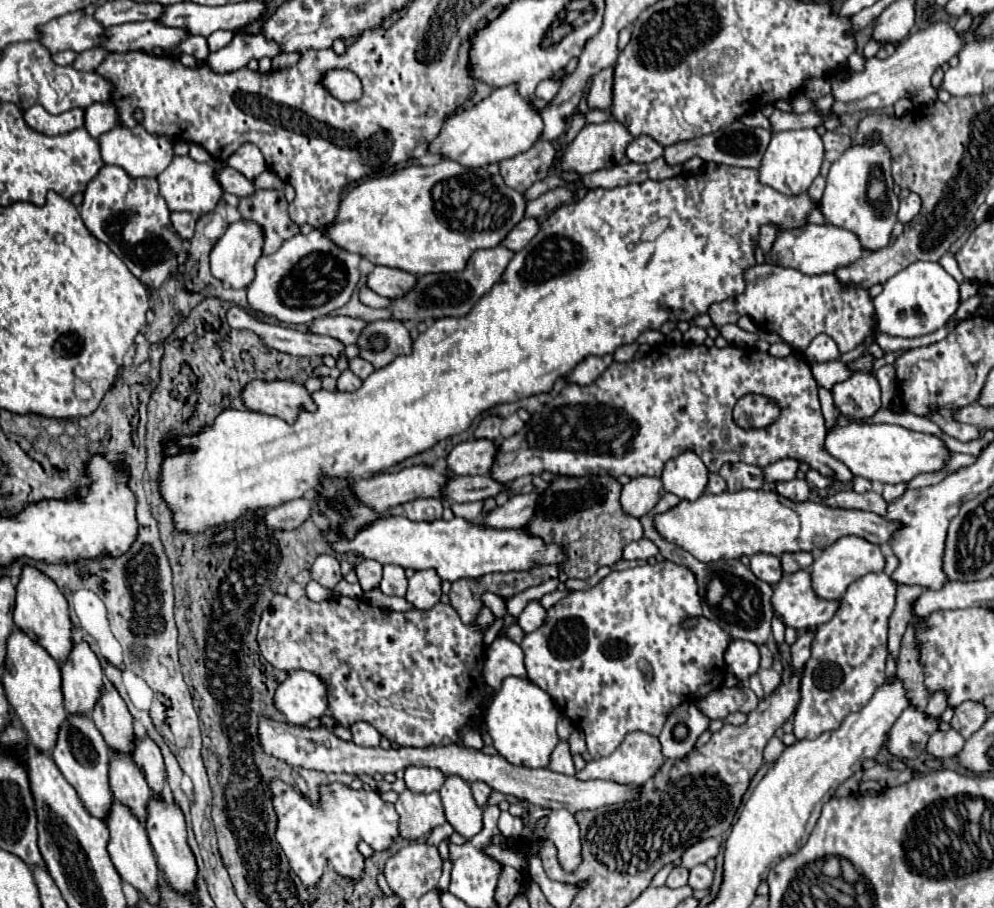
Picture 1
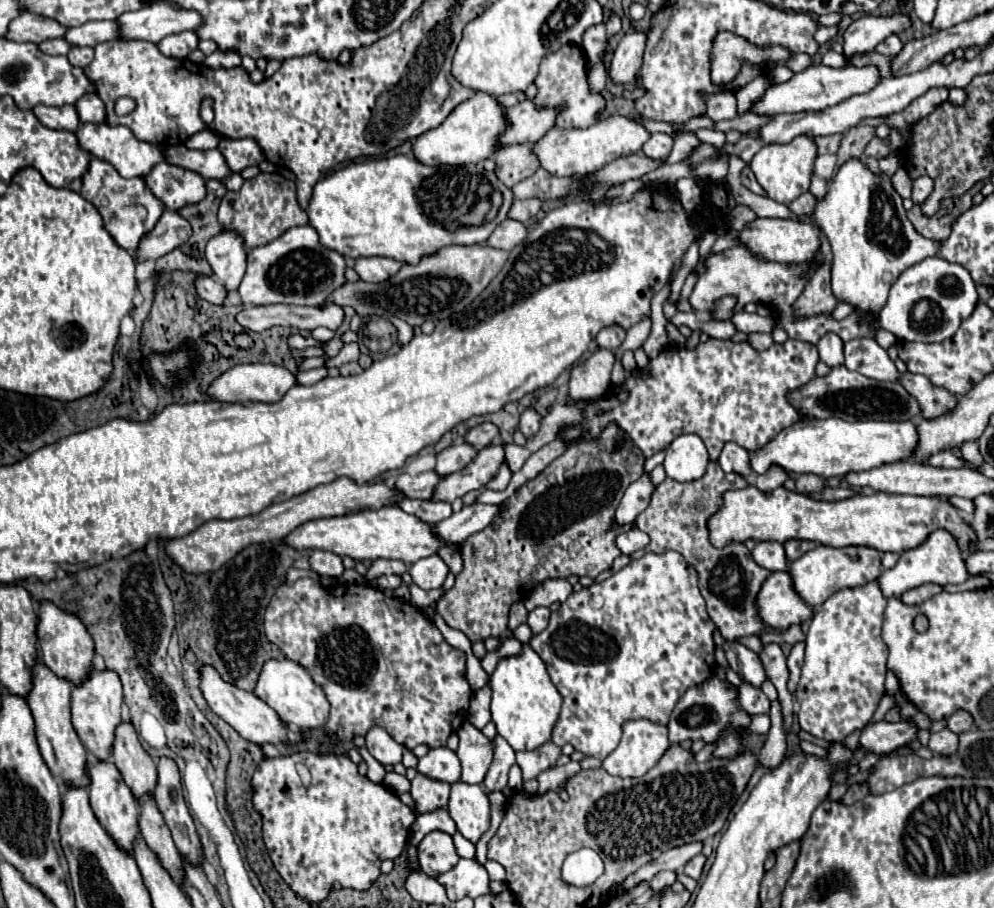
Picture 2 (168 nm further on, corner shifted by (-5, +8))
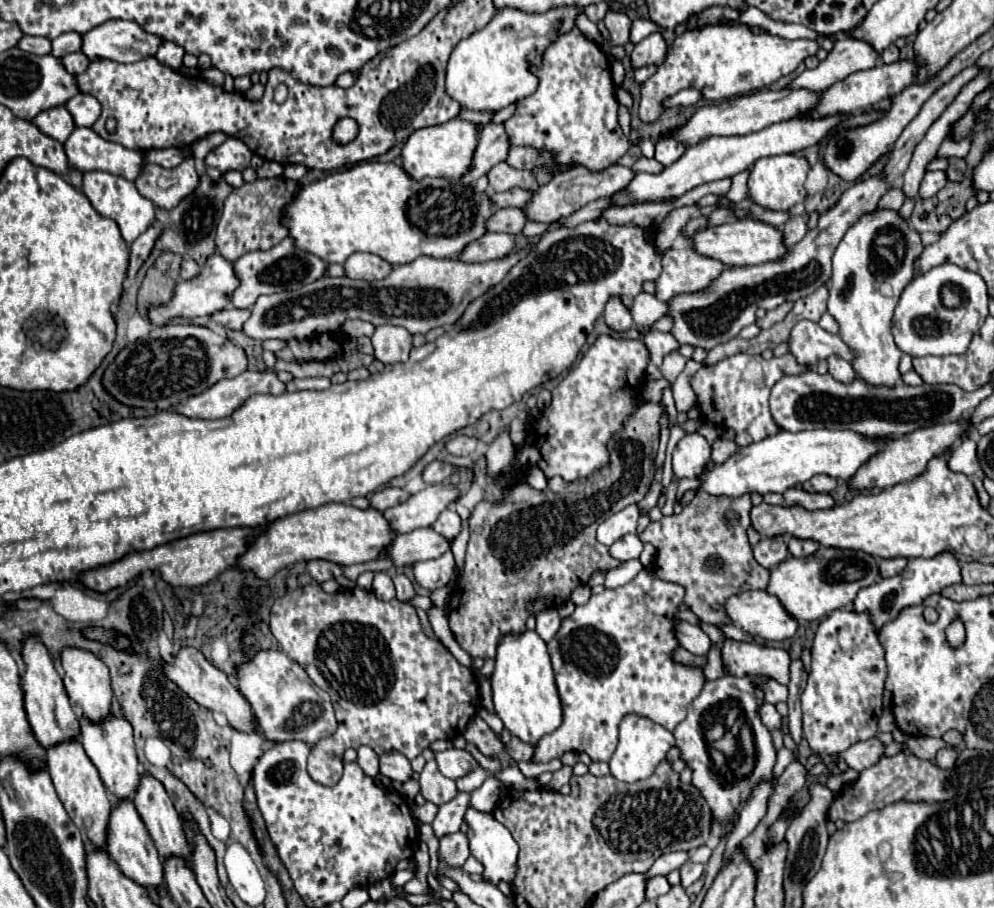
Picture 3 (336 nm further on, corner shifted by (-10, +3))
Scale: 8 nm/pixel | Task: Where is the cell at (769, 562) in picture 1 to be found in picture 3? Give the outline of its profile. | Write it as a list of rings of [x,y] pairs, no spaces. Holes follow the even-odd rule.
[[[763,536],[757,542],[757,546],[753,546],[753,556],[763,568],[767,568],[767,570],[775,568],[779,562],[783,562],[789,556],[785,538],[783,536],[773,536],[773,538]]]

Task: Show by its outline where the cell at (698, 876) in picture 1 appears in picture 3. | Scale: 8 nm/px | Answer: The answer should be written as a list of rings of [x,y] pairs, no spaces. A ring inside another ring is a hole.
[[[685,862],[681,868],[681,886],[689,888],[695,880],[699,880],[699,876],[703,874],[703,864],[693,864],[693,862]]]

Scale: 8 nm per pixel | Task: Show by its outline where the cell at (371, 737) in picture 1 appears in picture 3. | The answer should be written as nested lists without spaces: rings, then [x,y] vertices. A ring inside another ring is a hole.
[[[389,752],[381,756],[381,774],[393,782],[407,782],[413,774],[411,762],[399,754],[399,752]]]

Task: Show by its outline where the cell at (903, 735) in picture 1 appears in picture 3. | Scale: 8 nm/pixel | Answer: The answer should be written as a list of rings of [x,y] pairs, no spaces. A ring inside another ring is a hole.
[[[871,738],[867,742],[857,742],[855,746],[847,748],[843,754],[835,754],[835,760],[843,760],[849,768],[861,772],[869,766],[873,766],[875,762],[879,762],[879,758],[883,756],[883,744],[877,738]]]

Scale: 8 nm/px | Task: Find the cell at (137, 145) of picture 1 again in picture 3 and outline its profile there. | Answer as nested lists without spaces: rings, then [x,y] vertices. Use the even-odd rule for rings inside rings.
[[[75,128],[63,144],[69,166],[73,170],[103,170],[125,180],[135,180],[143,166],[143,154],[121,144],[107,142],[91,128]]]

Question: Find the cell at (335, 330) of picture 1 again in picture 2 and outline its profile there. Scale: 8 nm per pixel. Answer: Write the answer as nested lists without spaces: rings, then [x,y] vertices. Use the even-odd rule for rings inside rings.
[[[328,303],[318,307],[298,307],[298,305],[264,305],[246,307],[236,315],[238,323],[250,331],[264,331],[272,325],[286,325],[298,331],[314,331],[316,327],[328,327],[336,331],[344,323],[344,313],[340,305]]]

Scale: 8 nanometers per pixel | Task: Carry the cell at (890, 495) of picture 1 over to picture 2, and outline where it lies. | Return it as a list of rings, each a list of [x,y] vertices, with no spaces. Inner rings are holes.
[[[940,451],[940,453],[934,453],[930,455],[924,463],[932,465],[932,467],[962,467],[964,463],[960,459],[956,459],[950,451]]]

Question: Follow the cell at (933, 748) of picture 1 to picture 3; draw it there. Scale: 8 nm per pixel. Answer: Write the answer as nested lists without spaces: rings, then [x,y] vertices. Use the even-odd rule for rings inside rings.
[[[949,746],[937,752],[937,766],[939,768],[951,768],[951,766],[955,766],[955,760],[957,760],[957,752]]]

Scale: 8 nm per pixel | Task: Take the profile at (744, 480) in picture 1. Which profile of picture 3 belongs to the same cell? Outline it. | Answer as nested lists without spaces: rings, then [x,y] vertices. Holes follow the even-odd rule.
[[[715,438],[711,448],[713,448],[711,450],[711,460],[719,464],[719,462],[725,462],[731,454],[735,454],[737,444],[733,440],[729,440],[729,438]]]

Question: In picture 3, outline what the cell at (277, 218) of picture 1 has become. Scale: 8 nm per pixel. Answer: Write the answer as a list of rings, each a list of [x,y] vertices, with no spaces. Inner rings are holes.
[[[269,178],[269,180],[255,180],[251,184],[243,184],[241,188],[235,188],[223,206],[223,216],[217,224],[215,244],[223,258],[229,262],[237,260],[245,252],[251,250],[269,250],[271,246],[279,244],[283,238],[287,238],[287,230],[281,226],[281,208],[291,202],[293,194],[299,190],[299,182],[289,178]]]

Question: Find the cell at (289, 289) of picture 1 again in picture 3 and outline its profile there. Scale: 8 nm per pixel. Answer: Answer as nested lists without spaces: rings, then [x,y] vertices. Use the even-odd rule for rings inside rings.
[[[285,238],[281,244],[273,246],[267,252],[261,252],[261,250],[247,252],[243,254],[243,258],[237,258],[233,262],[233,270],[235,270],[235,276],[239,278],[239,286],[235,288],[231,302],[237,308],[249,308],[261,294],[273,294],[281,290],[299,290],[301,286],[321,278],[325,268],[327,268],[327,262],[323,262],[321,258],[309,252],[297,250],[293,246],[293,240]]]

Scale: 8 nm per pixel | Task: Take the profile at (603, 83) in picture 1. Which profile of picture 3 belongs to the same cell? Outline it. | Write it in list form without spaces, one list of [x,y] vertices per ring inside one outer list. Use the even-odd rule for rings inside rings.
[[[651,34],[645,40],[641,40],[639,44],[635,44],[633,52],[631,52],[631,60],[633,60],[633,68],[645,66],[645,64],[663,64],[665,56],[667,56],[667,42],[661,34]]]

